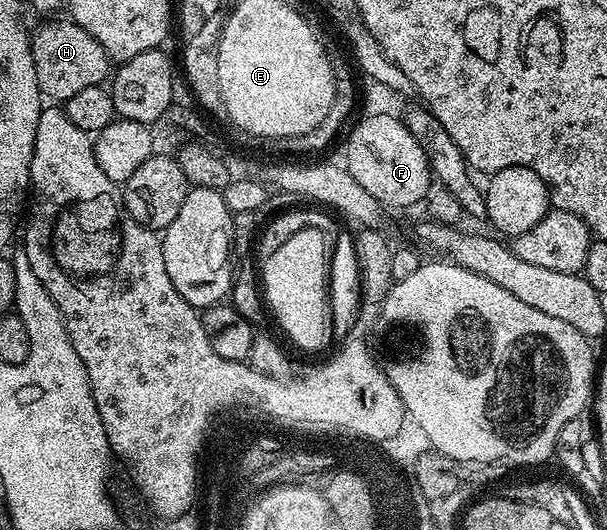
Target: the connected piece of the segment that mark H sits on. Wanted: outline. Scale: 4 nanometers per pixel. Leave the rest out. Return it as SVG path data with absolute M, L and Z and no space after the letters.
M63 18L57 23L42 24L30 35L34 77L38 77L41 96L48 101L63 101L74 97L74 93L82 93L82 89L99 87L110 75L110 60L106 49L102 49L102 45L98 45L98 41L90 37L86 29L72 22L71 18Z

